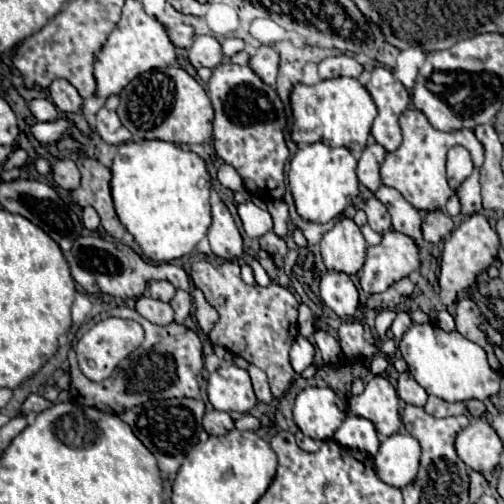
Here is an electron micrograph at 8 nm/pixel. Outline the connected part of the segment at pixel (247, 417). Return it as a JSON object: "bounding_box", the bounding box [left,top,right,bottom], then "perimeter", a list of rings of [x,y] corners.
{"bounding_box":[235,414,260,431],"perimeter":[[[245,414],[239,420],[235,421],[235,428],[240,431],[253,430],[256,431],[260,427],[259,419],[253,417],[250,414]]]}

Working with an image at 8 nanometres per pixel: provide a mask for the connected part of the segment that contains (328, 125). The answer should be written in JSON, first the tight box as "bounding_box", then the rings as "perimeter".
{"bounding_box":[290,78,376,156],"perimeter":[[[330,78],[320,80],[314,86],[294,84],[290,92],[290,110],[292,110],[292,130],[290,138],[296,144],[314,144],[324,142],[330,146],[344,146],[354,156],[360,156],[366,140],[370,136],[372,120],[376,118],[376,106],[370,94],[356,78]]]}

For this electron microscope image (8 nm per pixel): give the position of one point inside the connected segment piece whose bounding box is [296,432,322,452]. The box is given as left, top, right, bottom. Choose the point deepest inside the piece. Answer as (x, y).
(308, 444)

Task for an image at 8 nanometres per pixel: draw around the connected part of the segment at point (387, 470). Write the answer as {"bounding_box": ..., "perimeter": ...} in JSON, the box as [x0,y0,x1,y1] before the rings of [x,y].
{"bounding_box":[374,434,420,488],"perimeter":[[[392,434],[382,440],[378,454],[374,456],[374,468],[382,482],[404,488],[418,472],[420,444],[410,434]]]}

